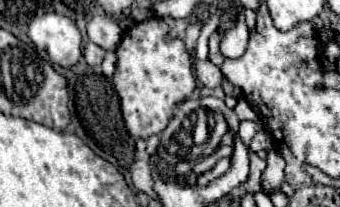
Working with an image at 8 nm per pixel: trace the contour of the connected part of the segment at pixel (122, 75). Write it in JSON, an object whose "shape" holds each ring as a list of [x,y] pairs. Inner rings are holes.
{"shape":[[[150,18],[136,24],[122,36],[116,56],[118,62],[112,82],[120,96],[128,132],[144,140],[152,134],[160,134],[168,126],[174,106],[186,100],[196,88],[192,58],[184,42],[180,38],[170,38],[168,24],[162,18]]]}

